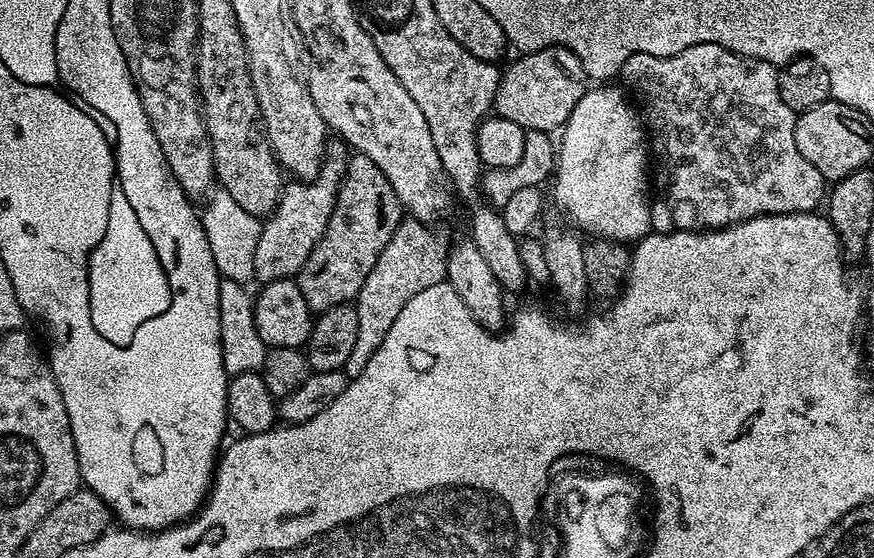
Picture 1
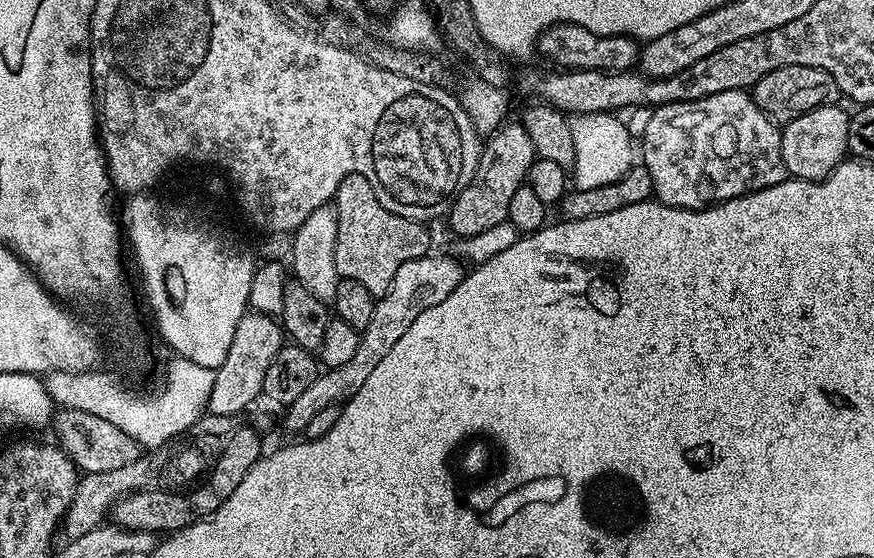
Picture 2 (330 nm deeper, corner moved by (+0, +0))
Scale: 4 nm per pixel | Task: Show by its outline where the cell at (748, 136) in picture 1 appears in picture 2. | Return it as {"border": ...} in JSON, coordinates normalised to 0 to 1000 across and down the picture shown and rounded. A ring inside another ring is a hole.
{"border":[[[852,159],[826,161],[826,168],[812,168],[808,176],[799,176],[789,183],[760,186],[756,194],[745,195],[743,208],[746,210],[737,222],[737,287],[735,287],[735,294],[736,299],[744,305],[749,357],[762,369],[768,373],[812,373],[826,364],[827,358],[839,358],[842,351],[854,351],[857,344],[866,344],[873,337],[892,330],[902,315],[902,305],[895,287],[894,231],[890,228],[889,217],[878,208],[866,190],[865,181],[860,177]]]}

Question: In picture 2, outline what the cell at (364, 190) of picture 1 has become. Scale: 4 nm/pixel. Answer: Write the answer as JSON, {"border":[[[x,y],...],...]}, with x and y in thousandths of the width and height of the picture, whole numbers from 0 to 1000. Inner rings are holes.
{"border":[[[400,312],[391,319],[382,353],[384,382],[387,384],[387,434],[382,434],[382,470],[386,489],[395,502],[414,505],[419,520],[431,534],[439,529],[439,522],[451,505],[451,491],[455,491],[455,477],[460,470],[469,470],[479,459],[491,457],[494,423],[490,418],[491,403],[479,394],[466,394],[437,369],[432,362],[432,348],[428,348],[428,333],[414,319],[414,312]]]}

